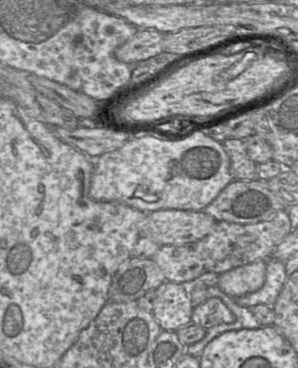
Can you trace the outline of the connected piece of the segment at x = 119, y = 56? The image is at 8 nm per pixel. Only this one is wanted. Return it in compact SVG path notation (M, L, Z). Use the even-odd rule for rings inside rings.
M138 29L127 42L116 48L114 55L117 60L136 64L163 52L165 34L154 29Z

